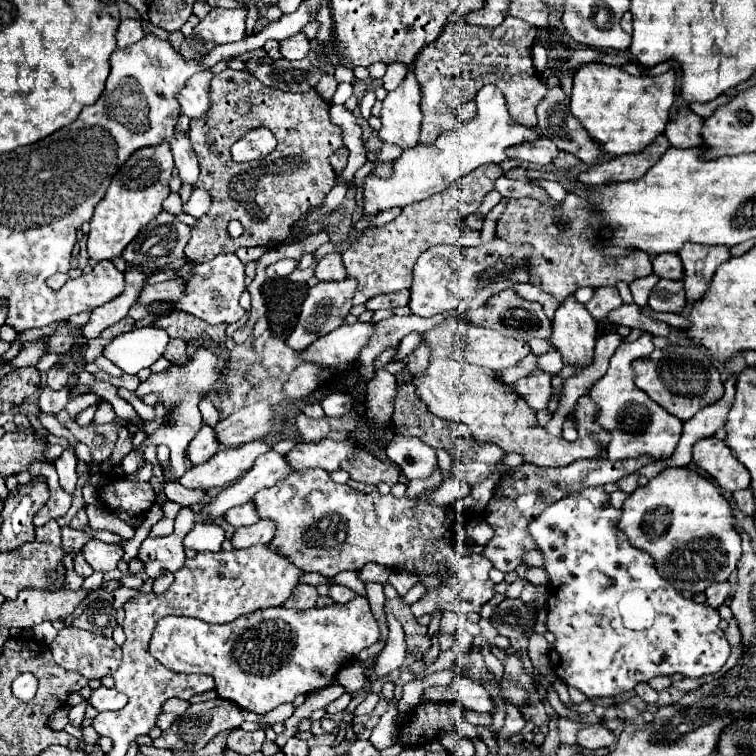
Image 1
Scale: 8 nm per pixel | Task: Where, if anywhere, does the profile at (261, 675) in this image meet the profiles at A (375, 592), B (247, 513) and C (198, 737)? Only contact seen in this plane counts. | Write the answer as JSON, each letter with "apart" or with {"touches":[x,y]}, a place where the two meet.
{"A":{"touches":[374,618]},"B":"apart","C":{"touches":[231,701]}}

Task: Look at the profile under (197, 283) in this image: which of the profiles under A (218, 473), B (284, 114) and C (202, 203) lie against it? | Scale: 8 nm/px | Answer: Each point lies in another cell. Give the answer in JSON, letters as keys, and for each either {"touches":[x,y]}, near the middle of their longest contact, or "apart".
{"A":"apart","B":{"touches":[212,259]},"C":"apart"}

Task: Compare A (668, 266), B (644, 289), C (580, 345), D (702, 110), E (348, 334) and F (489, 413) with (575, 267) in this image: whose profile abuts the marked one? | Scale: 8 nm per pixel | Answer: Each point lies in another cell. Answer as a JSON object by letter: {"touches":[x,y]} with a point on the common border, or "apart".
{"A":{"touches":[651,265]},"B":{"touches":[640,277]},"C":{"touches":[566,299]},"D":"apart","E":"apart","F":"apart"}

